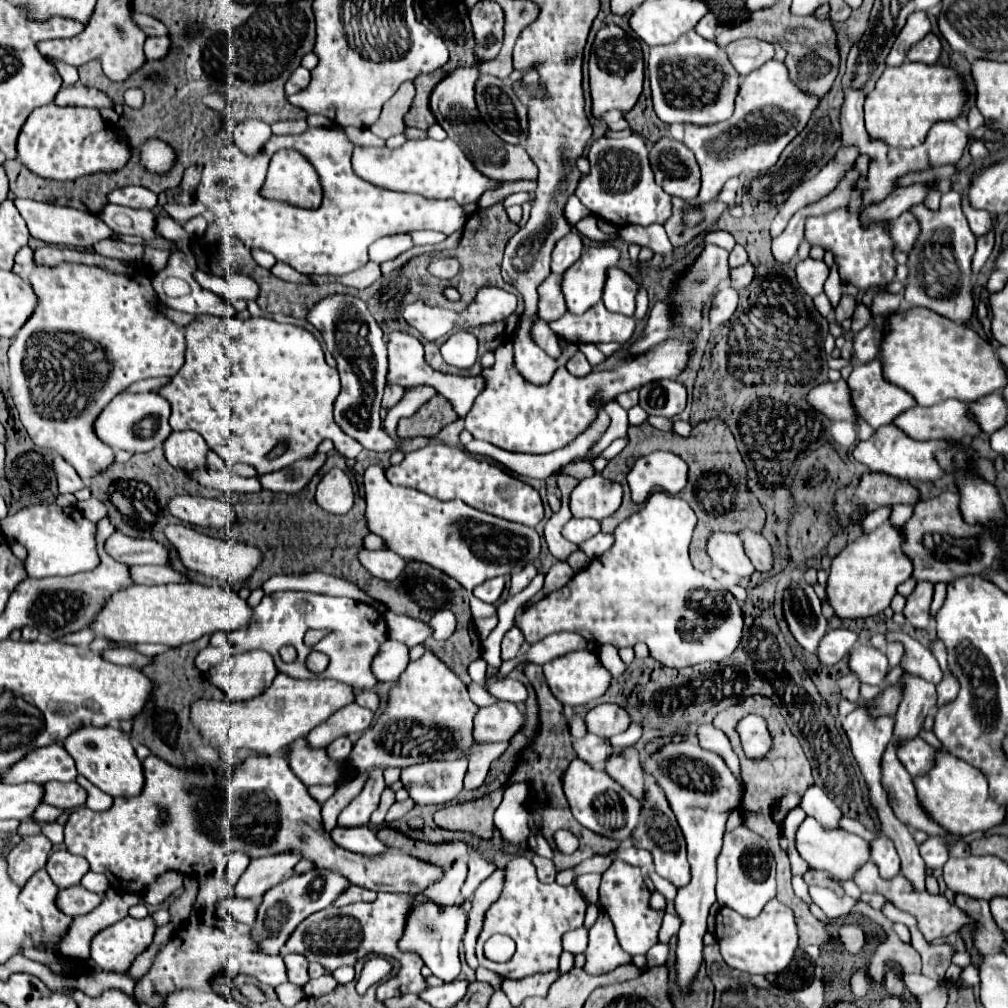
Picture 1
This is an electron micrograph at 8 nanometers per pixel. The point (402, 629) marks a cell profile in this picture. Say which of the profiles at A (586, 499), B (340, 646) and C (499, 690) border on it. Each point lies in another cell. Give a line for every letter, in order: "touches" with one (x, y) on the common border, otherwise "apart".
A: apart
B: touches (385, 627)
C: apart

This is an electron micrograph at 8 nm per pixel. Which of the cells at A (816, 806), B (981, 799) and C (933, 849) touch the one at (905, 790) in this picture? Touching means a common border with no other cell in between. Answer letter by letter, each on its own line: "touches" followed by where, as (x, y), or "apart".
A: apart
B: touches (926, 811)
C: touches (939, 836)

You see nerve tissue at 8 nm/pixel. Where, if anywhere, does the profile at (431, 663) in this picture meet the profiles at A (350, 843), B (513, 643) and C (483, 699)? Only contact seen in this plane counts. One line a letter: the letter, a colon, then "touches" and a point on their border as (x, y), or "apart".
A: touches (352, 826)
B: apart
C: touches (471, 698)

